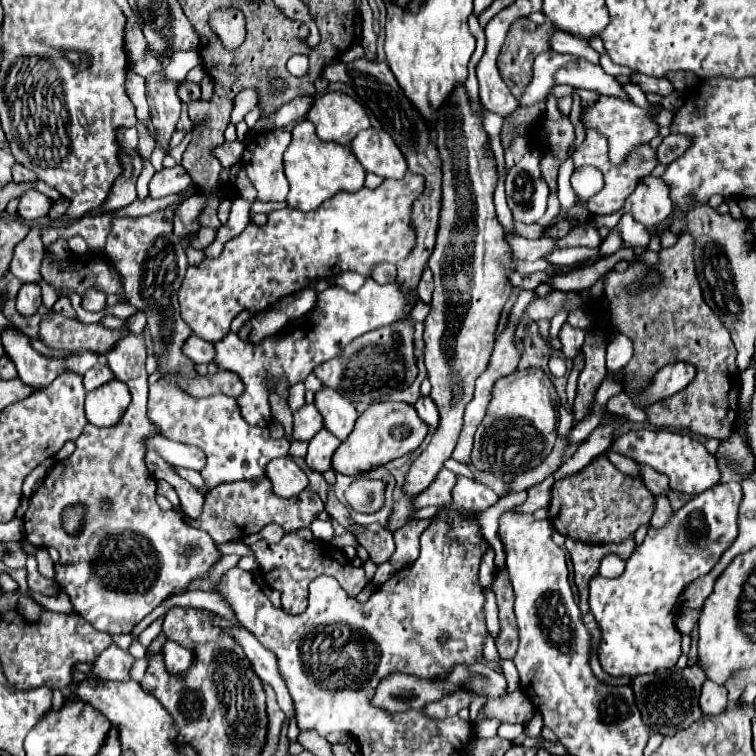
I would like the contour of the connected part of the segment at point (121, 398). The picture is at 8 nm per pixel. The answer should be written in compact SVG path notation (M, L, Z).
M111 380L87 394L85 416L91 424L99 428L111 428L121 420L129 402L131 402L129 388L119 380Z

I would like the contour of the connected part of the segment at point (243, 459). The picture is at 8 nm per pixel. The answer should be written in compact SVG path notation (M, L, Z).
M159 380L149 388L149 416L163 428L163 436L183 444L197 446L205 452L207 466L201 470L209 486L221 482L237 482L265 476L265 466L281 456L287 456L287 440L271 438L267 428L251 426L243 420L235 398L215 394L207 398L193 398L175 382Z

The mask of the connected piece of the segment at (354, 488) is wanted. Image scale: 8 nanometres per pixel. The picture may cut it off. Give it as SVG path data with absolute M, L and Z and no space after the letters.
M355 480L347 490L345 490L345 500L347 504L357 510L357 512L377 512L381 510L385 498L383 498L385 484L381 480Z

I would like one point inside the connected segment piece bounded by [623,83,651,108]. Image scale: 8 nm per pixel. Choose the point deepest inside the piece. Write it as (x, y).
(635, 93)

